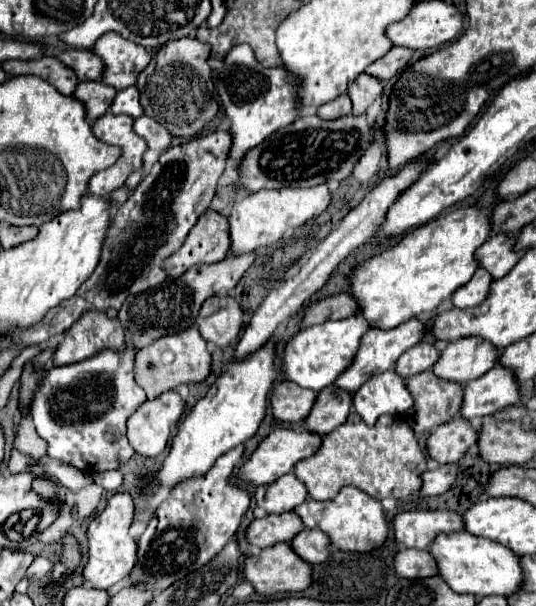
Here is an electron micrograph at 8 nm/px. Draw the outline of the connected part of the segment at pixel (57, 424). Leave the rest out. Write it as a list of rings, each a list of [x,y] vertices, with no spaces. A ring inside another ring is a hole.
[[[124,345],[124,349],[102,349],[84,361],[46,369],[44,379],[38,383],[38,389],[30,399],[28,415],[32,417],[38,435],[48,443],[48,457],[82,471],[108,471],[120,467],[134,455],[134,449],[126,439],[126,419],[146,401],[144,389],[134,381],[136,353],[136,345]]]

